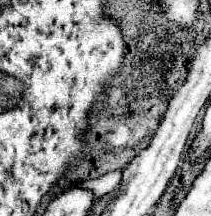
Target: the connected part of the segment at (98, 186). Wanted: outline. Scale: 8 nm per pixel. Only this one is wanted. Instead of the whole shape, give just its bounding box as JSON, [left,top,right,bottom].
[78,170,122,196]

